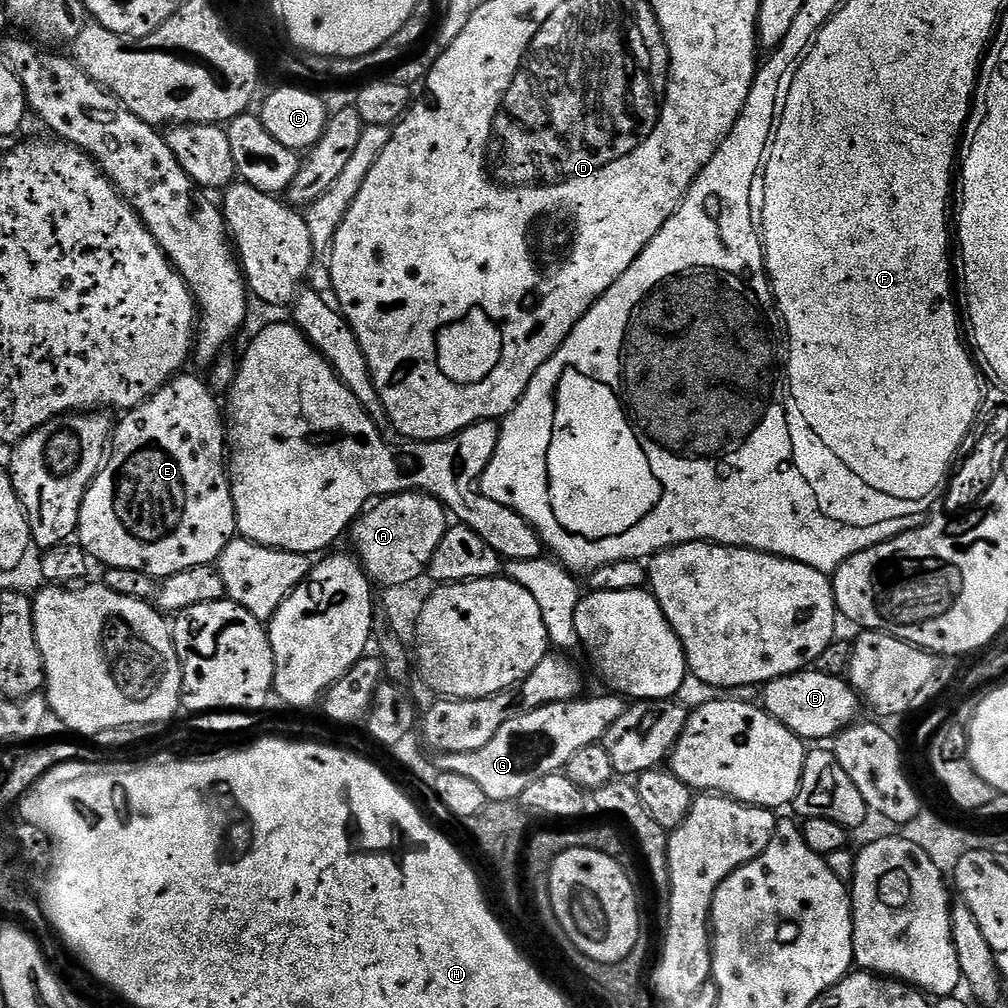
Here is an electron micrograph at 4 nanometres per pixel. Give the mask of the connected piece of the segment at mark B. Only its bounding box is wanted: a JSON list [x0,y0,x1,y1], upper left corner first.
[763,670,862,742]

